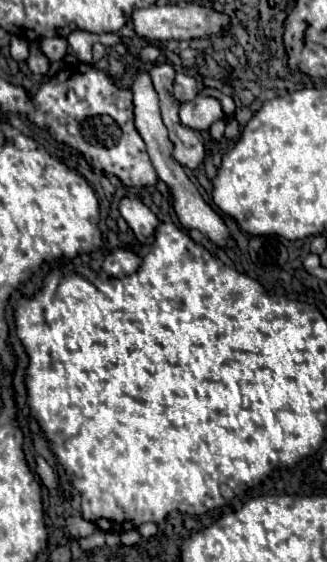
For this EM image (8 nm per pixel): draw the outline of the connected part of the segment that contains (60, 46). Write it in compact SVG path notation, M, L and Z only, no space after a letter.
M55 36L51 39L39 39L39 43L41 43L41 51L45 51L45 55L49 55L49 59L53 59L53 67L49 69L49 75L55 75L59 71L59 67L63 65L63 57L67 55L67 39Z

